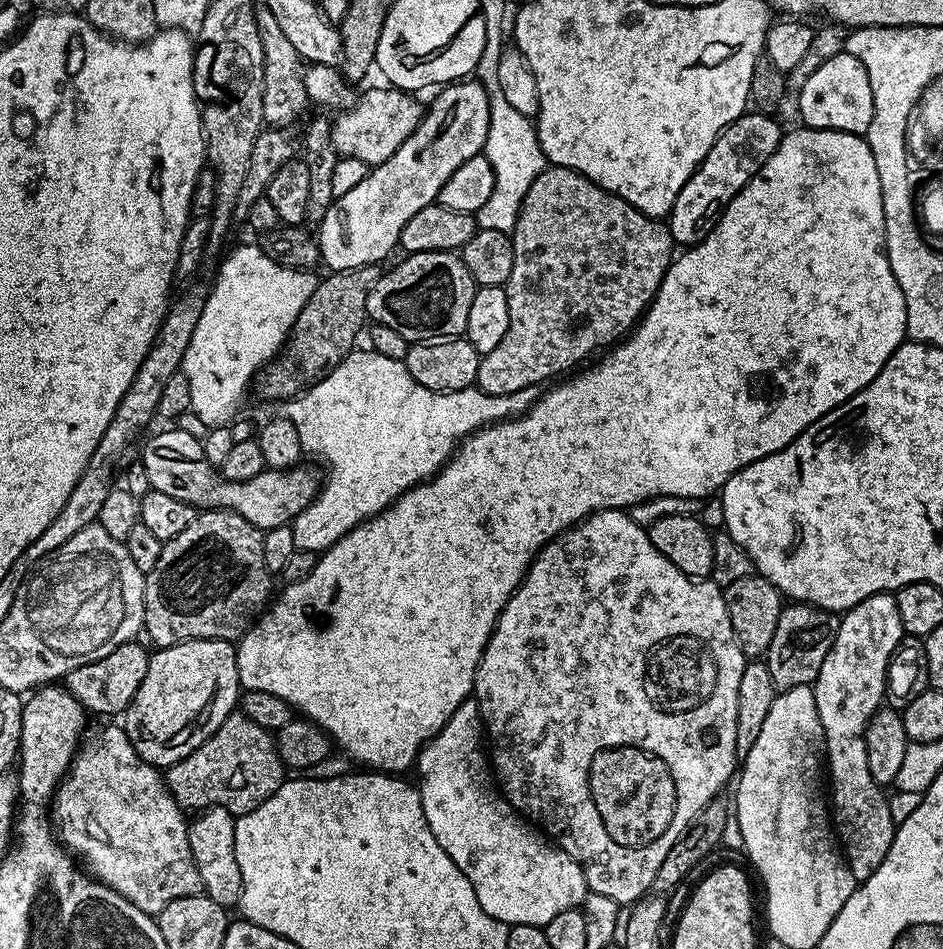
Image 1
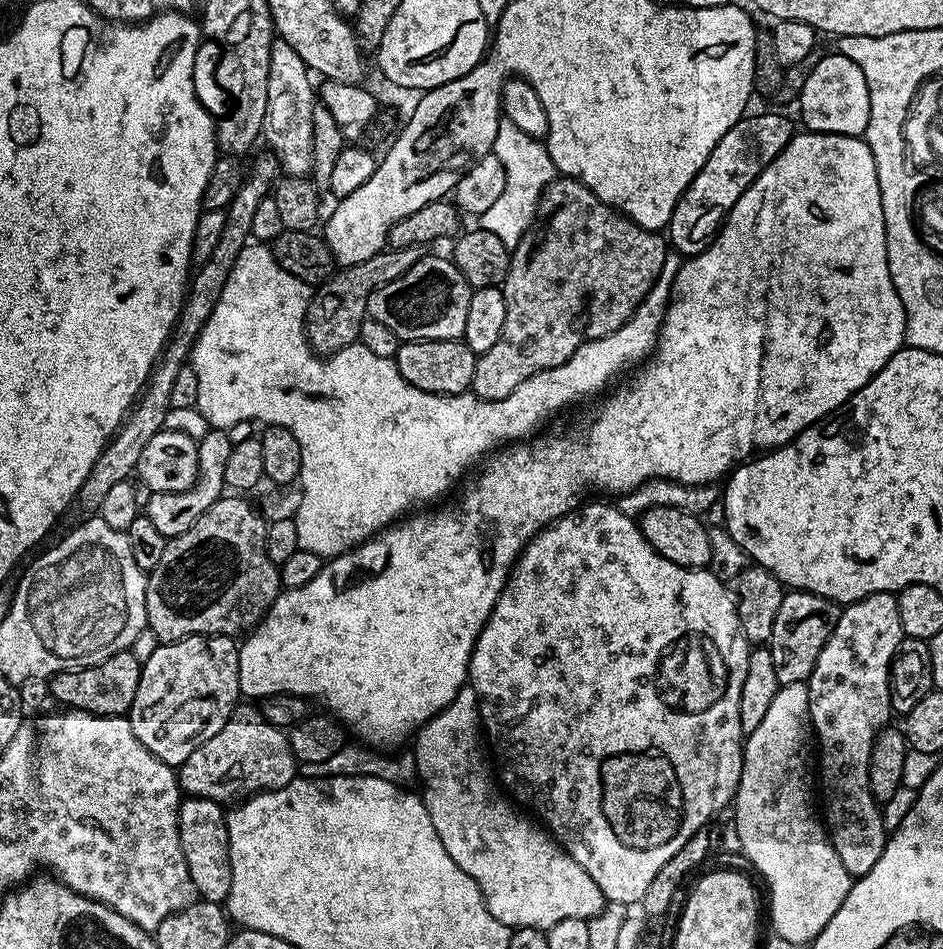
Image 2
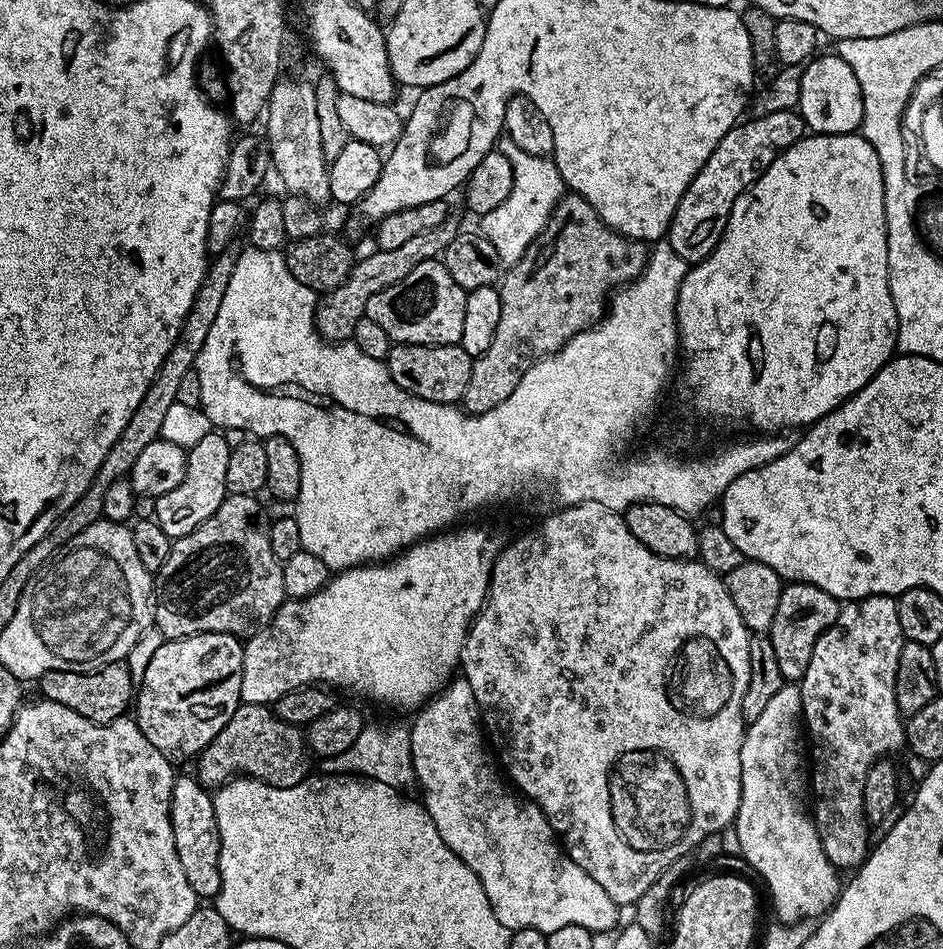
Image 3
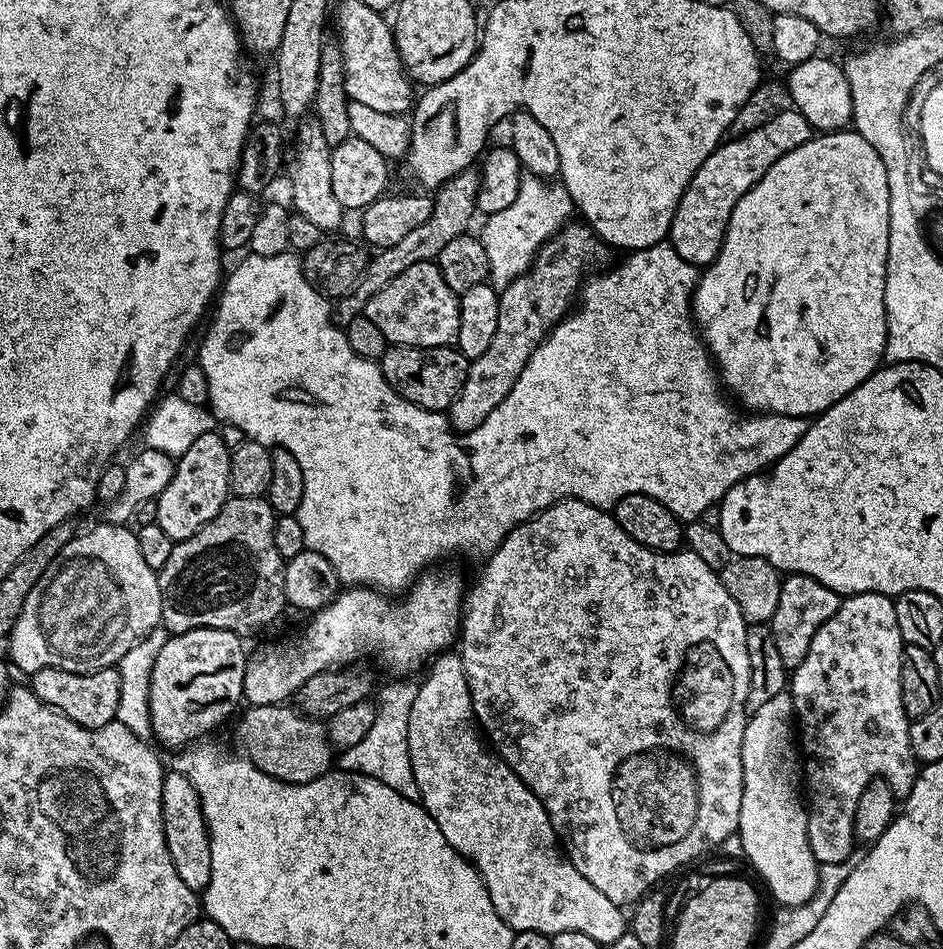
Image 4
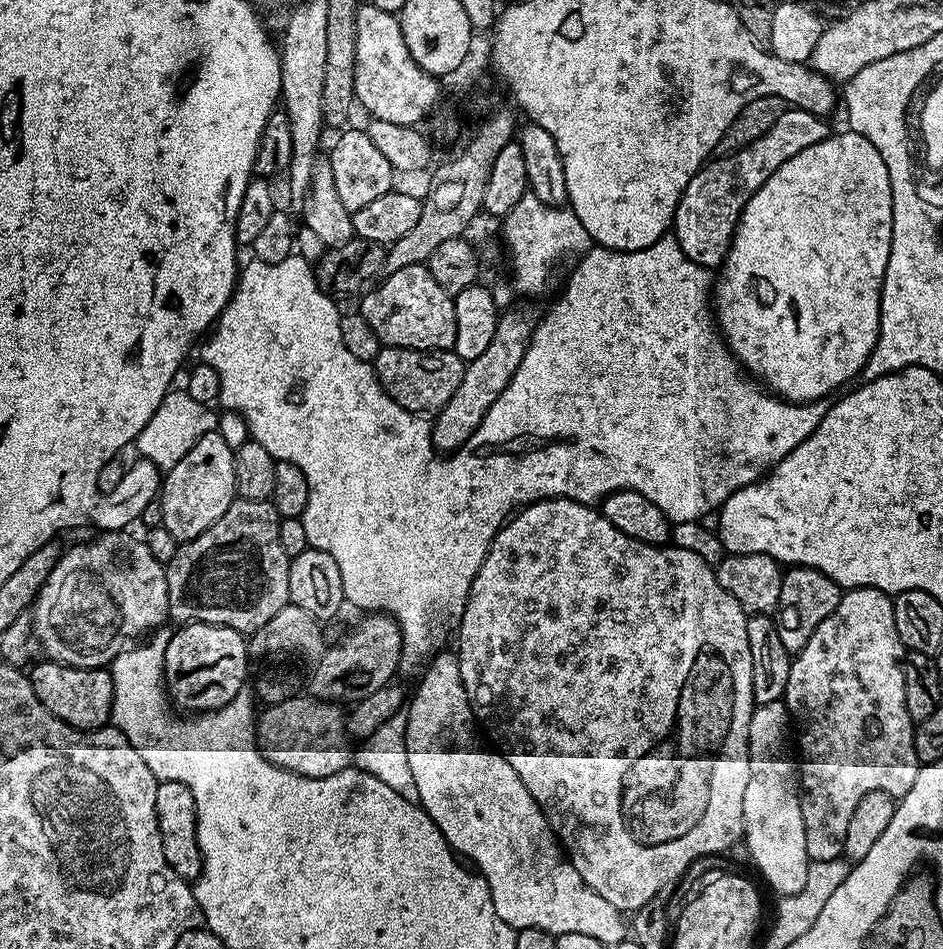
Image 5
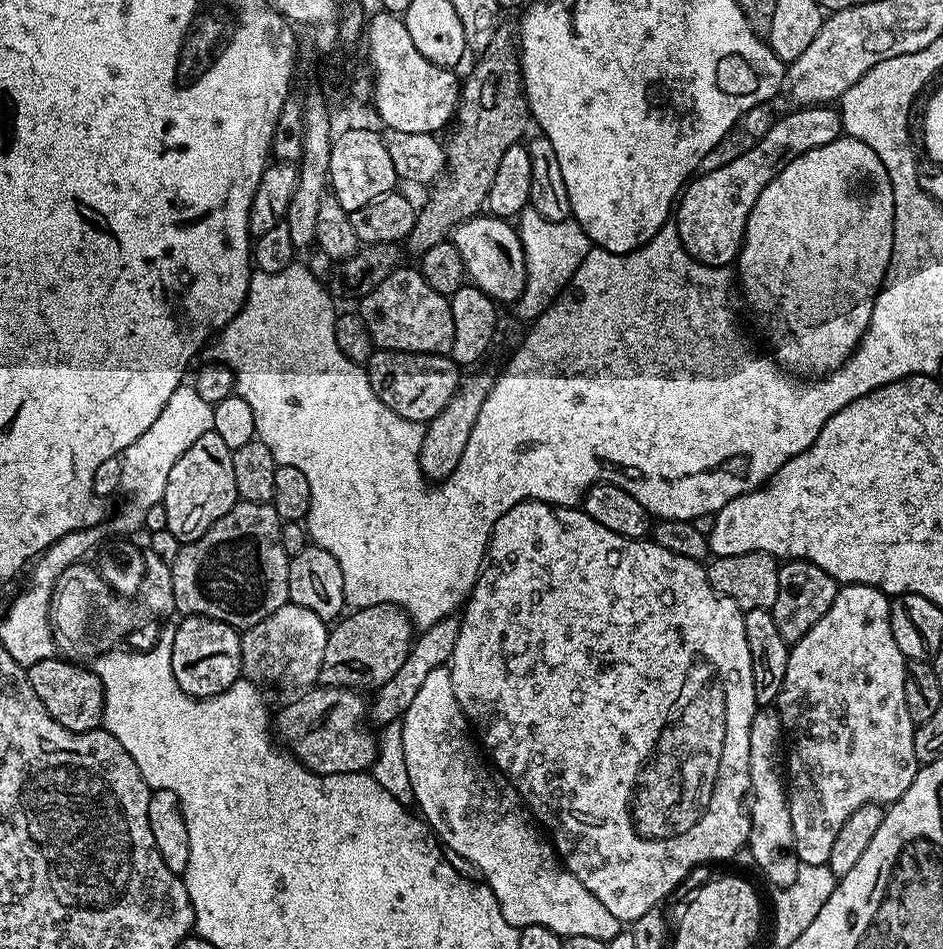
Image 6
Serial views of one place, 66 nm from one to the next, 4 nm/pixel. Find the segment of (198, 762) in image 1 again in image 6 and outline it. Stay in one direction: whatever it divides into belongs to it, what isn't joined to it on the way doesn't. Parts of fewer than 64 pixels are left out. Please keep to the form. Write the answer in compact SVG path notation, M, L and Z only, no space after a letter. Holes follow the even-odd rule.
M312 686L301 691L297 696L300 697L297 700L290 701L277 716L275 713L274 732L279 743L286 746L287 751L291 752L300 763L305 764L310 771L321 776L368 772L375 761L377 737L368 733L366 700L360 697L363 695L359 691L350 688Z

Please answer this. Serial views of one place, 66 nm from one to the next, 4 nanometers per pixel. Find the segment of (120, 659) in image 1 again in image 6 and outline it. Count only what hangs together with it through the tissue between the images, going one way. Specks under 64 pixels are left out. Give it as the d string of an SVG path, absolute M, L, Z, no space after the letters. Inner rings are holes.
M51 656L42 662L27 665L26 671L38 702L46 706L46 714L50 714L54 722L75 732L92 732L103 725L104 687L91 667L67 658Z

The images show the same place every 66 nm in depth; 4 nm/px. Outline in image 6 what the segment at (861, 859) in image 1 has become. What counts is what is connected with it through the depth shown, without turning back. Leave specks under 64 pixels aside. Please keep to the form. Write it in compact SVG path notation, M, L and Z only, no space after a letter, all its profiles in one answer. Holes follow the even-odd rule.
M845 584L839 589L826 614L810 626L810 630L796 644L791 645L788 650L788 661L786 662L786 678L782 678L782 690L775 702L775 709L780 713L784 723L784 735L787 743L792 743L790 756L796 759L796 773L791 773L787 781L788 809L790 810L790 824L794 830L794 851L796 859L802 863L809 863L813 866L827 864L830 858L830 850L834 847L834 838L838 830L842 830L842 822L858 810L858 806L867 804L879 804L890 806L914 782L918 761L914 754L914 734L916 728L913 725L909 712L906 710L906 661L902 650L898 650L898 642L894 642L894 630L890 630L890 614L892 606L889 597L885 596L876 588L865 584Z

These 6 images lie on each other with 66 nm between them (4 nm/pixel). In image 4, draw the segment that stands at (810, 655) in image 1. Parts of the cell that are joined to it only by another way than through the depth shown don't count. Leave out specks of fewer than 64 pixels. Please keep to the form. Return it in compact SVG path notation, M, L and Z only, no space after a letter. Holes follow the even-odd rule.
M788 574L783 577L778 598L778 610L774 610L770 627L774 646L778 646L778 654L782 657L785 668L796 668L802 658L806 658L806 650L810 650L810 642L814 642L814 634L840 608L841 595L809 576Z

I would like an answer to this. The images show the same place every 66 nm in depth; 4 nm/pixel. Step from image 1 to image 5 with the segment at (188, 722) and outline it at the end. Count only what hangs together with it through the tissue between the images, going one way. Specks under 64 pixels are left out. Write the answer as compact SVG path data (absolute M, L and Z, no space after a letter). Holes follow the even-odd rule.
M185 624L173 631L164 655L164 686L171 703L188 714L213 712L243 691L250 661L247 639L233 628L217 624Z

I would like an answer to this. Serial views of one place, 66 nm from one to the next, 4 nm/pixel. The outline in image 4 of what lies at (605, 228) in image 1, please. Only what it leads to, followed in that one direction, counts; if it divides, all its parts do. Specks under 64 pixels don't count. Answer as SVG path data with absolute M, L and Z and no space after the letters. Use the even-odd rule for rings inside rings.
M568 222L554 233L539 249L527 272L514 278L501 292L498 302L498 327L490 347L468 366L468 377L456 401L446 410L449 424L457 433L474 430L510 394L514 382L522 374L530 354L549 332L568 315L577 303L588 267L606 251L599 236L587 223ZM585 271L585 272L584 272ZM573 303L573 304L572 304ZM572 304L572 305L571 305Z

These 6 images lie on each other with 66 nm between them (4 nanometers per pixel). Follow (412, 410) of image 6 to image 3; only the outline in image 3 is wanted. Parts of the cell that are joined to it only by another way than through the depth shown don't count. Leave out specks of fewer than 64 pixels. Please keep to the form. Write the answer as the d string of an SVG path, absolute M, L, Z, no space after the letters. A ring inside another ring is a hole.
M397 344L388 352L388 373L402 390L426 402L459 405L470 382L474 357L458 344Z

